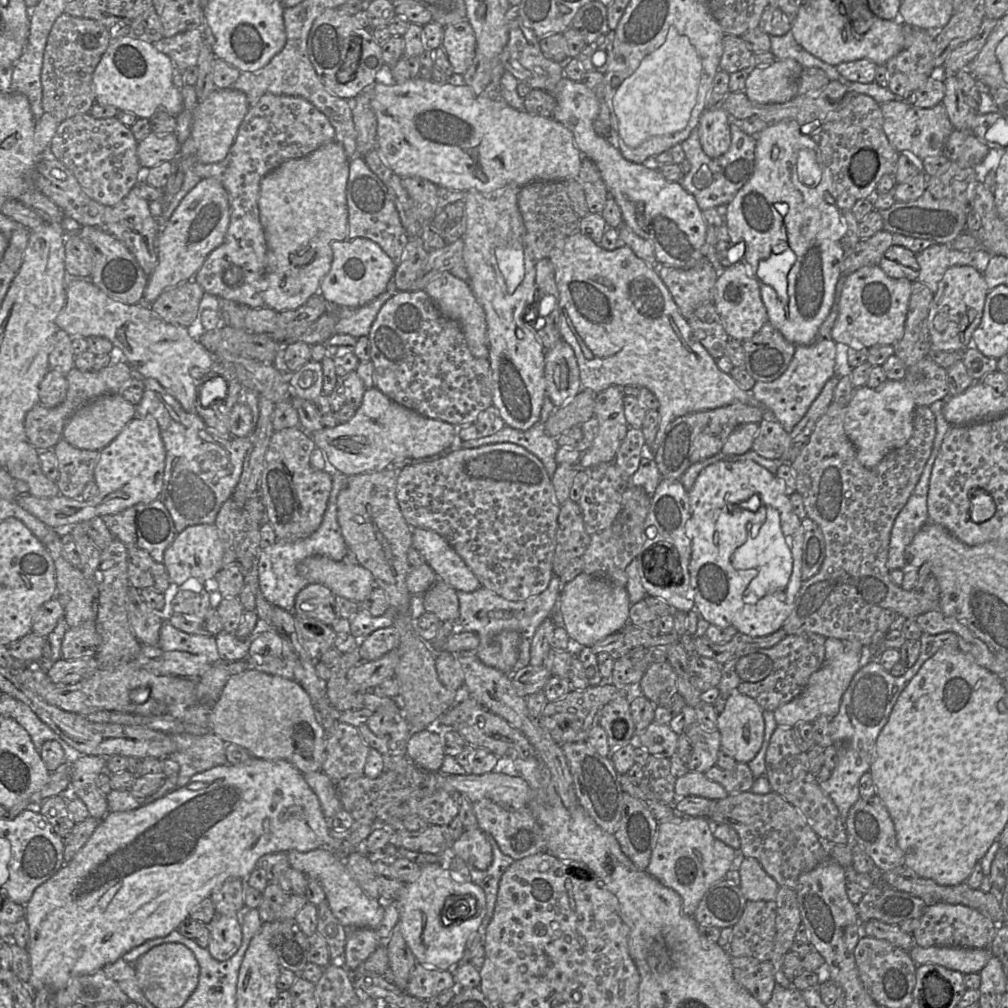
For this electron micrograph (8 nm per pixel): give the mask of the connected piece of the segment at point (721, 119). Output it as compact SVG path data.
M722 105L706 108L703 112L698 132L703 151L708 157L717 158L729 149L731 120Z

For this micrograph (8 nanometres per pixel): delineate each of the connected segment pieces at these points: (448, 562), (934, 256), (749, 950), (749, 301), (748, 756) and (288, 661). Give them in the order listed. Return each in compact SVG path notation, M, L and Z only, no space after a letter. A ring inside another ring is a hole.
M412 528L412 546L424 557L438 578L455 590L473 592L482 587L465 561L437 532Z
M933 243L916 253L919 265L917 281L925 284L935 294L945 271L952 266L972 266L981 274L987 268L992 254L983 247L974 250L956 250L949 244Z
M747 901L739 921L732 928L729 954L770 961L775 944L776 914L775 901Z
M744 261L719 271L714 288L713 303L730 338L746 341L768 322L766 307L760 295L760 287Z
M734 693L718 715L721 748L738 763L749 763L761 749L765 732L763 711L753 698Z
M272 628L263 631L252 641L247 661L250 668L294 680L296 654Z

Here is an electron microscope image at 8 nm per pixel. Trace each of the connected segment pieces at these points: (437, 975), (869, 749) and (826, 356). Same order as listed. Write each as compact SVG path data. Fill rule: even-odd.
M416 964L410 974L406 993L412 997L427 1001L446 990L455 990L451 971L439 971Z
M923 632L919 641L921 647L917 661L900 677L892 676L877 659L866 659L843 694L839 712L830 720L831 738L838 749L839 761L829 779L819 785L837 806L843 821L846 821L851 807L860 799L860 779L870 770L877 737L887 723L901 692L924 662L942 646L958 646L958 636L953 632L936 635Z
M841 276L838 279L833 306L820 325L814 340L808 345L795 345L796 350L792 361L779 378L772 382L756 382L752 388L753 398L764 408L764 419L776 420L788 433L807 413L826 382L835 375L837 348L831 336L831 330L838 316L839 300L846 277Z

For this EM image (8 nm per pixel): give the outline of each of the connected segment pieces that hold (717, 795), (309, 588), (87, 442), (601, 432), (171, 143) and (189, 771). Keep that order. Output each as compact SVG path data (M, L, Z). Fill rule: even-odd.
M688 771L676 779L675 802L686 796L698 796L711 800L724 799L728 796L724 787L706 777L702 772Z
M309 583L296 595L294 615L315 618L332 626L341 617L335 597L328 587L322 584Z
M120 394L100 396L80 407L71 416L63 429L62 437L76 448L101 451L135 417L135 408Z
M610 386L595 396L594 417L598 420L598 430L591 447L582 453L580 468L614 461L630 428L624 414L622 388Z
M148 133L137 144L137 158L142 169L149 169L162 162L174 159L180 144L174 133L155 134Z
M211 731L203 735L181 733L171 736L176 750L168 758L180 767L176 789L188 784L195 774L228 764L225 755L227 743Z

